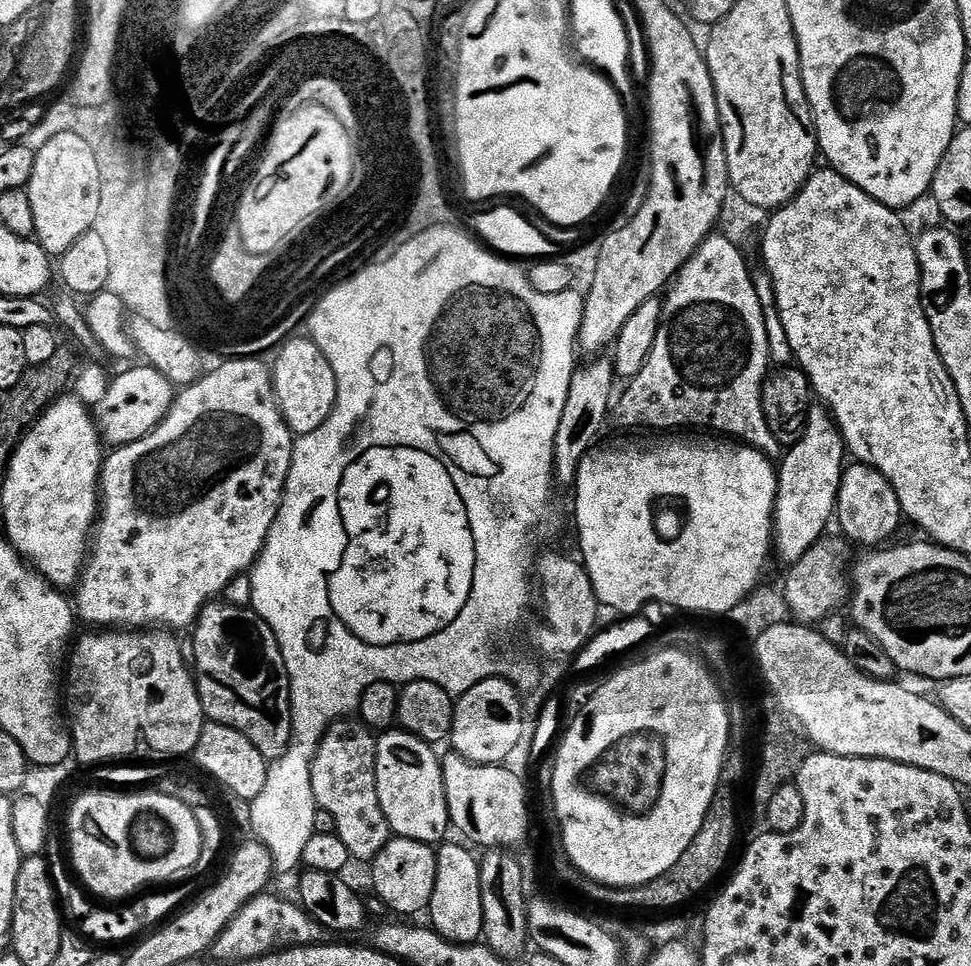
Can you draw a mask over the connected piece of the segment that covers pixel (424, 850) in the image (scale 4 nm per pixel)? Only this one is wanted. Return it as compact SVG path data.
M393 835L391 840L382 846L378 855L370 861L372 868L372 888L376 891L376 896L392 912L397 912L400 918L416 918L419 912L423 913L432 900L434 894L434 882L438 878L438 858L437 849L430 844L414 842L410 838L402 838Z

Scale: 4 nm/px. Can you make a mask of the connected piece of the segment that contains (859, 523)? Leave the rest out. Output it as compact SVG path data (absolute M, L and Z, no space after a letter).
M852 462L844 469L844 476L840 480L840 489L838 490L838 498L836 499L835 523L840 523L840 528L845 537L853 545L856 544L876 544L872 546L884 546L889 543L888 540L900 528L900 520L902 521L902 513L900 503L898 502L898 494L894 494L894 486L890 486L890 482L878 470L874 470L868 464Z

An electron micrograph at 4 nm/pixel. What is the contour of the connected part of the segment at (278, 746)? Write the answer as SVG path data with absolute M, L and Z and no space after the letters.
M213 602L200 612L192 634L194 675L205 717L246 734L268 761L280 760L292 741L292 707L285 658L270 626L250 608Z

